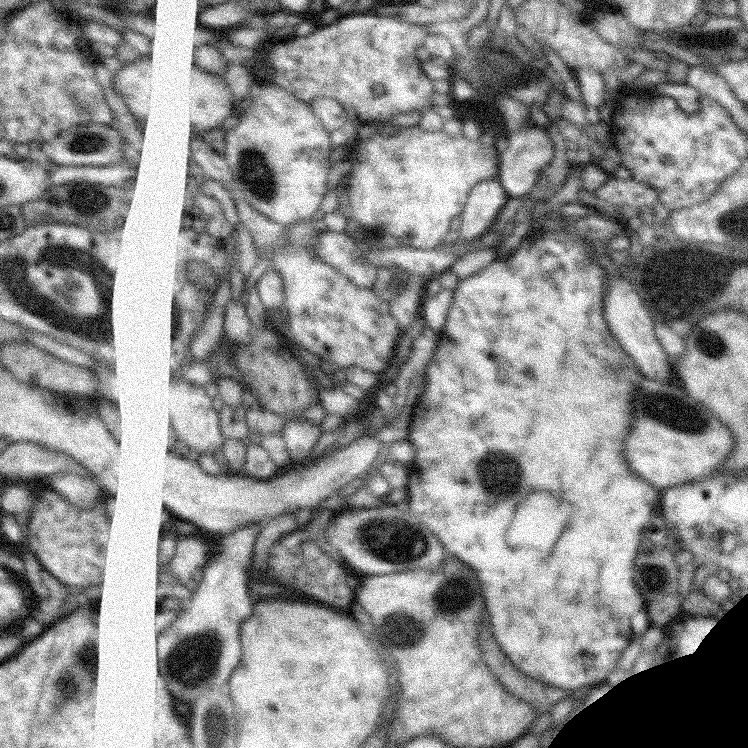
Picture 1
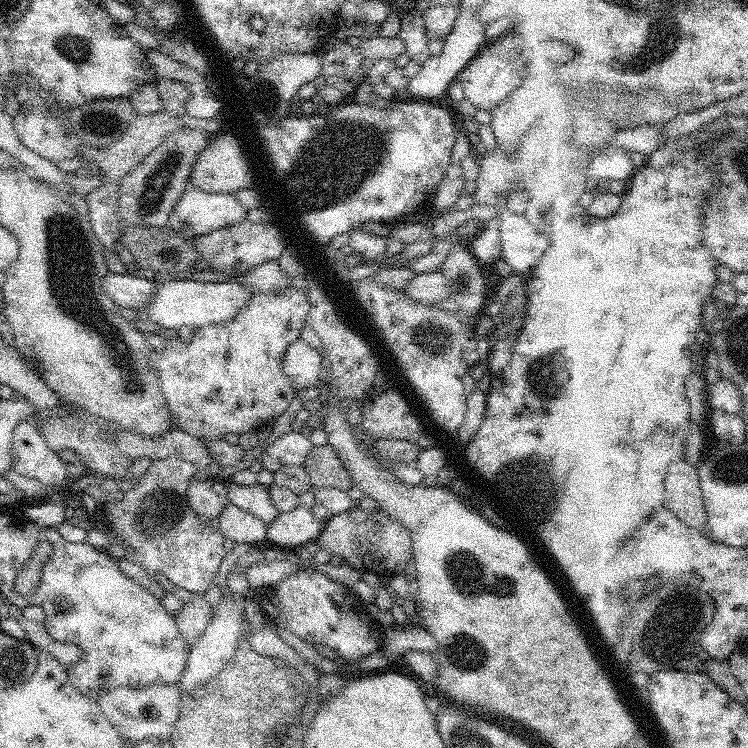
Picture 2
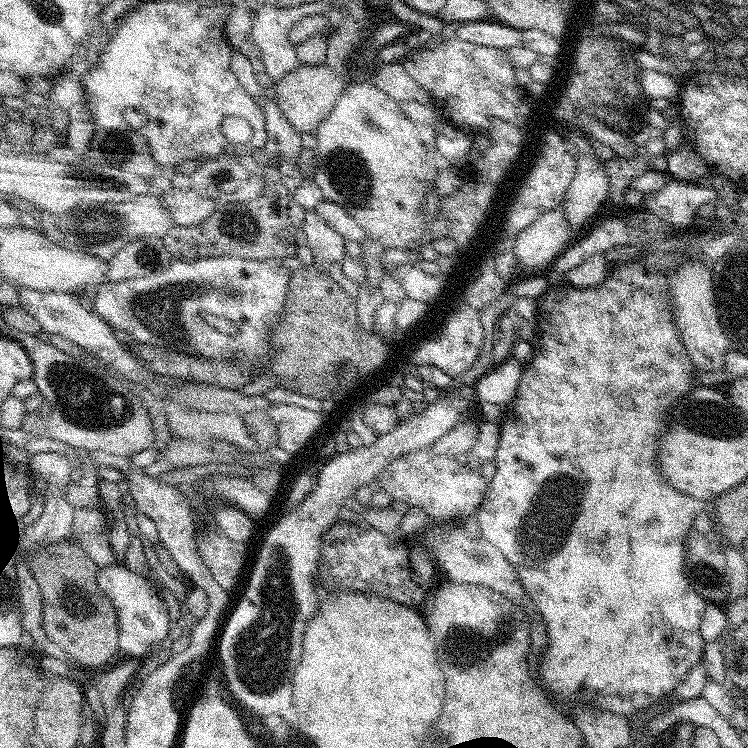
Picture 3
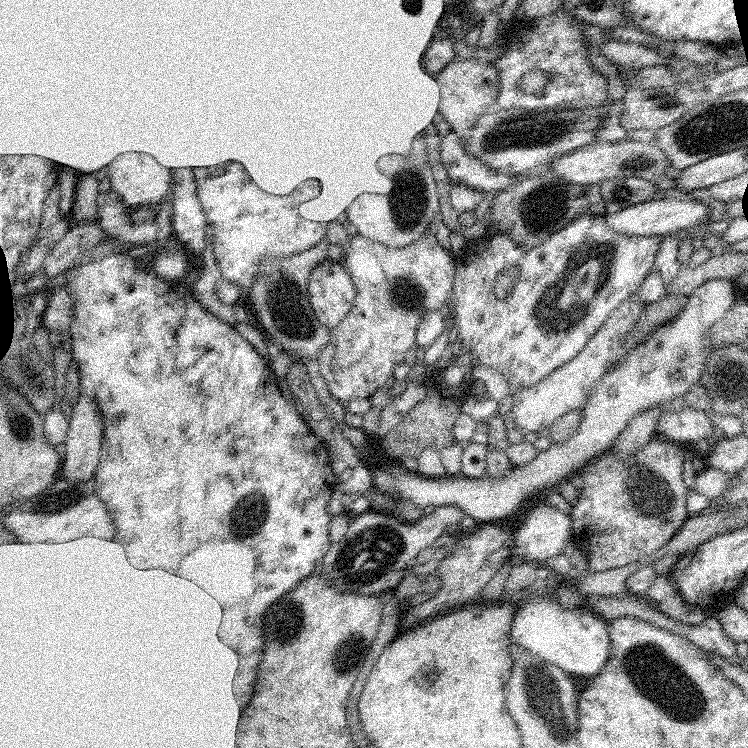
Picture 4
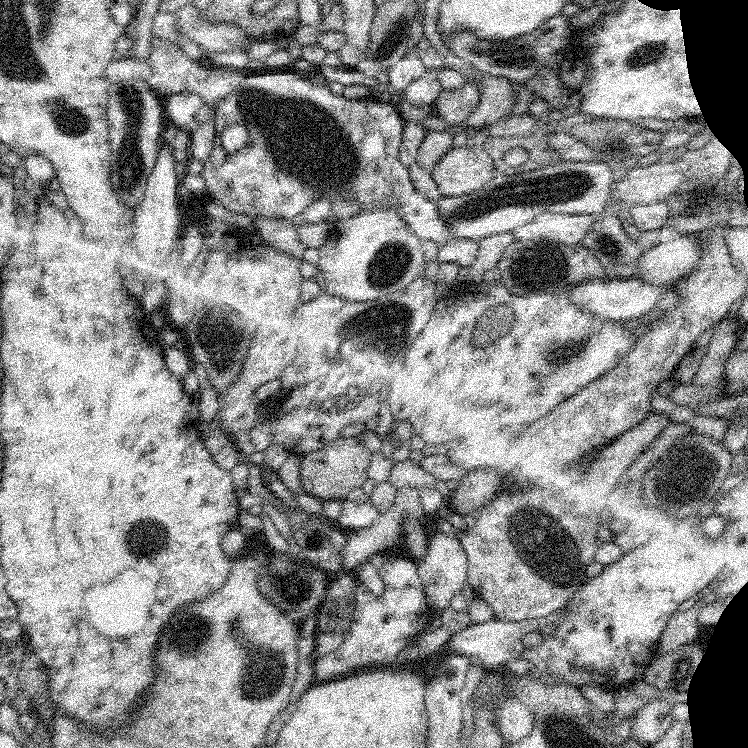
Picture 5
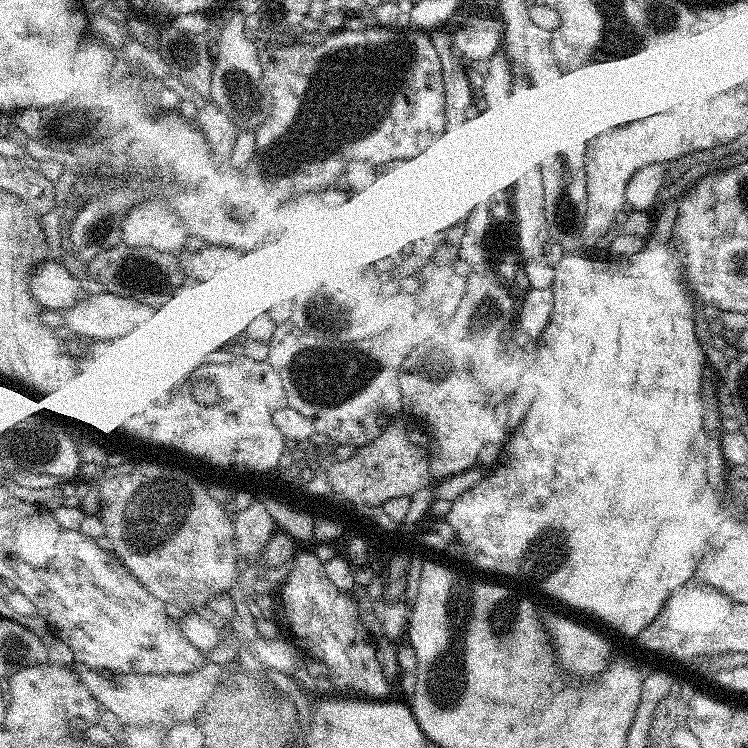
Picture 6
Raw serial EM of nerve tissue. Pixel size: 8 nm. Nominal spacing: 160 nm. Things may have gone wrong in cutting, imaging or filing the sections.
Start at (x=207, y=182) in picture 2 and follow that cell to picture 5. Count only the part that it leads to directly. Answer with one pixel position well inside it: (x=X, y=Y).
(x=459, y=173)

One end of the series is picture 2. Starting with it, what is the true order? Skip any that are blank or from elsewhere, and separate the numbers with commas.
2, 6, 5, 4, 1, 3

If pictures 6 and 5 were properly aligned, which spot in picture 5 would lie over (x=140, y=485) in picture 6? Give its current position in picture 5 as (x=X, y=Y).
(x=546, y=507)

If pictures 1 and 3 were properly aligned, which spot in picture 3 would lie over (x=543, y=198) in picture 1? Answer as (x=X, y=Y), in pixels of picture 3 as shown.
(x=624, y=204)

